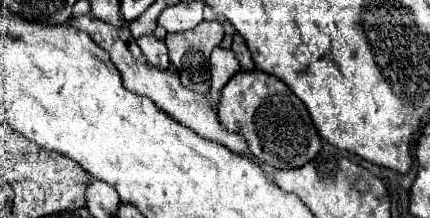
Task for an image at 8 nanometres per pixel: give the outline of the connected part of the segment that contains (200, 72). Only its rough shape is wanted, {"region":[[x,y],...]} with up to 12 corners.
{"region":[[218,21],[168,33],[184,87],[208,93],[208,57],[224,37]]}

